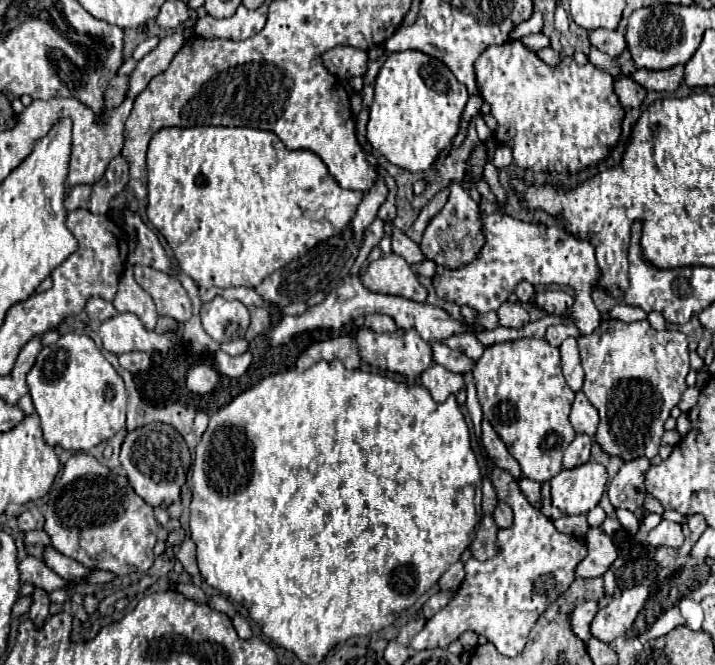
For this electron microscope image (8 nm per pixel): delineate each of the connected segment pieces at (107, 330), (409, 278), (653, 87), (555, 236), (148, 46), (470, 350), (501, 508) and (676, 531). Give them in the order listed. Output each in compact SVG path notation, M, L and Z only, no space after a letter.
M119 313L107 319L99 329L103 347L115 355L127 351L167 351L175 343L173 333L157 335L143 327L137 315Z
M395 253L373 261L361 281L369 291L375 293L399 295L417 303L425 303L427 299L427 289L419 283L415 271L407 265L403 257Z
M683 65L671 67L671 69L663 69L663 71L651 71L651 69L637 69L635 73L631 73L631 79L635 83L639 83L641 87L645 87L647 91L675 91L681 81L683 81Z
M481 213L481 219L487 243L481 249L479 257L459 271L437 267L439 277L433 283L441 299L457 305L467 305L477 313L487 313L497 311L507 301L515 285L523 279L533 286L571 285L575 289L575 304L571 308L573 325L579 329L581 335L591 335L599 327L601 313L591 299L591 291L599 277L599 269L595 263L595 249L591 247L591 243L583 243L567 235L561 227L529 225L509 215Z
M151 37L151 39L145 39L137 49L135 49L135 53L133 53L133 59L137 59L137 61L141 61L149 51L153 51L155 47L157 47L157 43L159 43L159 37Z
M463 331L463 333L455 333L455 335L451 335L449 339L445 339L443 341L447 347L451 347L451 349L457 349L457 351L461 351L461 353L465 353L467 357L471 357L473 361L477 361L481 355L483 355L483 345L479 343L479 339L473 335L473 333L467 333L467 331Z
M499 501L497 507L495 507L495 511L493 511L493 519L495 519L495 523L497 523L499 527L511 527L511 523L513 523L511 507L509 507L507 503Z
M661 521L647 537L647 543L651 547L681 547L683 545L683 531L679 523L673 521Z

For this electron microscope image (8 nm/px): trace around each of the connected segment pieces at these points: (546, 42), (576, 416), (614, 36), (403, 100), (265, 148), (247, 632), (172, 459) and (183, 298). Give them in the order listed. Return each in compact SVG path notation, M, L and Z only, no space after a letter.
M543 33L531 34L521 39L521 42L525 47L531 49L531 51L537 52L550 45L550 40Z
M583 391L575 393L575 401L571 405L569 421L577 433L587 433L593 437L597 431L597 423L599 423L597 409L589 403L589 399L585 397Z
M595 29L595 31L589 33L589 41L591 41L591 45L595 45L599 51L603 51L603 53L615 57L615 59L617 59L617 57L625 51L625 47L627 47L625 35L623 35L621 31L617 31L617 29L613 29L613 31L609 31L609 29Z
M411 49L391 53L375 79L375 99L369 109L367 141L393 165L415 173L429 171L441 151L457 135L467 97L467 89L439 59Z
M165 127L159 129L151 143L149 143L149 151L147 151L147 217L152 226L165 237L167 245L171 247L179 269L183 273L187 273L199 289L209 289L209 287L231 287L231 285L243 285L243 287L257 287L267 275L271 275L273 271L285 267L285 263L291 263L293 259L303 257L307 251L311 251L317 243L327 241L329 237L341 235L353 221L355 211L361 203L361 199L365 197L363 191L353 191L353 189L343 189L339 187L339 183L331 177L331 173L327 171L327 165L313 153L307 149L299 149L299 151L289 151L275 133L271 131L259 131L259 129L249 129L249 127L189 127L189 129L181 129L181 127Z
M235 615L233 617L233 627L235 627L235 631L237 631L237 635L241 637L241 639L251 639L253 637L253 631L251 631L251 627L249 627L249 623L241 617L241 615Z
M149 423L145 427L139 427L131 433L127 433L123 445L121 445L121 465L127 471L127 479L135 493L147 501L149 505L157 507L169 507L171 503L179 501L181 485L185 483L187 469L191 465L189 449L183 441L183 437L165 423Z
M135 265L133 271L135 271L135 281L153 297L159 315L173 317L175 321L181 323L193 317L191 299L177 279L145 265Z

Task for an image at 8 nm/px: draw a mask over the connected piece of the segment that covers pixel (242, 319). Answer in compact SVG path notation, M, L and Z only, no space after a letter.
M215 297L201 307L201 323L217 343L225 343L245 335L249 327L249 311L239 301Z

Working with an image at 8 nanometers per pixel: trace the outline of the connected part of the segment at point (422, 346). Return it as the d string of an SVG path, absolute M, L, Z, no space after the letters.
M361 329L355 337L357 347L359 347L359 355L363 359L363 363L367 363L373 369L379 371L389 371L389 373L399 373L405 375L409 379L421 375L425 369L429 369L433 365L433 351L431 345L425 343L419 333L415 329L397 329L395 333L375 333L371 329Z

